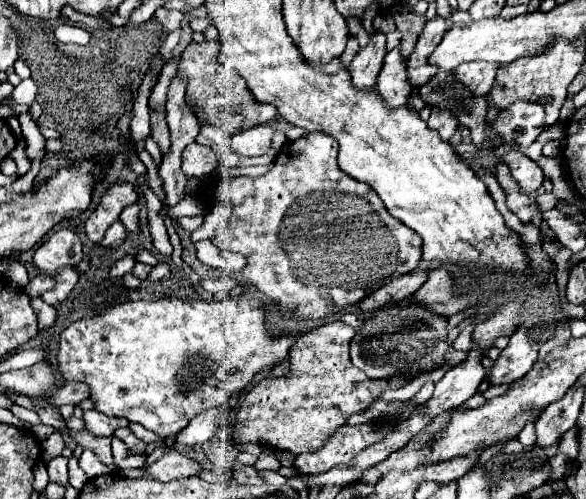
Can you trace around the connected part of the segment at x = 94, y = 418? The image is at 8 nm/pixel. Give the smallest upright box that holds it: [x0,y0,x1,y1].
[83,409,129,437]

